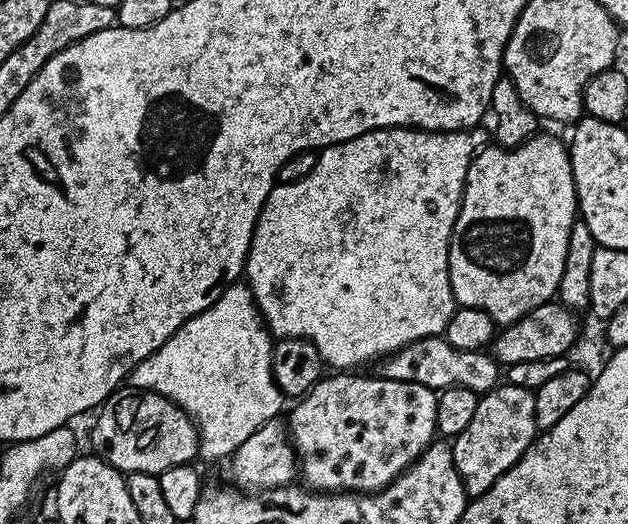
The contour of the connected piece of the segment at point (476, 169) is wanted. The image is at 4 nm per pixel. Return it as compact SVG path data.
M536 132L525 144L505 147L498 144L488 144L480 154L475 157L473 164L469 164L469 172L465 176L465 188L461 208L457 212L457 220L453 224L453 236L449 244L449 280L453 288L453 296L459 306L477 308L489 315L496 324L502 328L510 322L521 320L529 312L533 312L541 304L552 301L556 297L561 280L561 272L565 268L565 252L569 248L569 232L577 220L577 199L575 196L575 181L568 147L559 138L551 134Z

